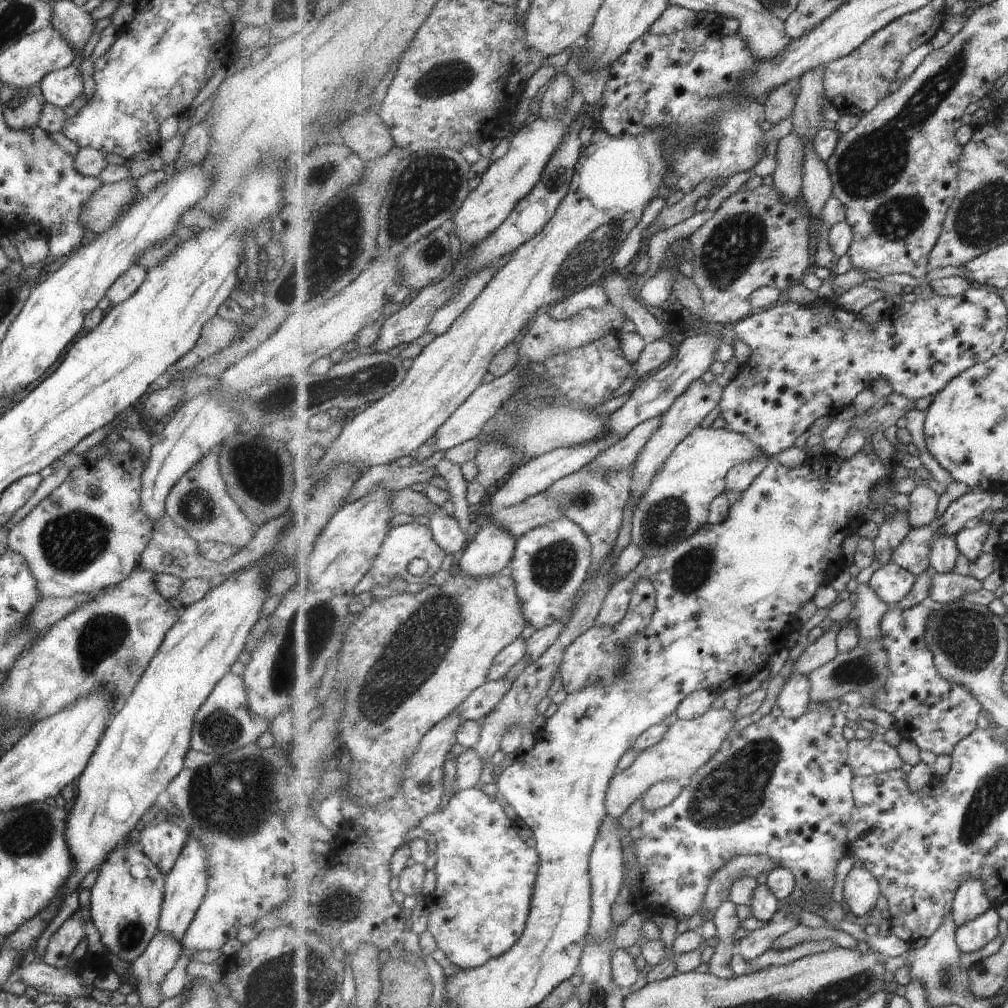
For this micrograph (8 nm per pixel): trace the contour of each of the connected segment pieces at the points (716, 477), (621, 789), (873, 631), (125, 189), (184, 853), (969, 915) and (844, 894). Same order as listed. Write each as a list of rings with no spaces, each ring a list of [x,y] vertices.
[[[695,428],[687,438],[685,438],[674,450],[673,454],[665,460],[661,470],[655,474],[649,490],[645,492],[643,500],[639,502],[635,514],[632,514],[631,542],[643,550],[645,557],[663,556],[687,538],[693,536],[709,523],[709,510],[711,504],[721,494],[726,492],[726,477],[735,466],[745,464],[745,462],[755,462],[755,460],[767,461],[770,456],[765,453],[761,446],[757,446],[753,440],[732,432],[726,428]]]
[[[727,708],[712,709],[704,716],[691,720],[677,719],[659,744],[637,755],[629,768],[613,778],[606,797],[607,813],[621,819],[637,800],[641,800],[659,782],[677,780],[688,783],[719,752],[727,734],[735,728],[736,719]]]
[[[869,582],[853,585],[850,593],[859,614],[857,628],[860,633],[860,642],[865,644],[881,638],[881,620],[890,605],[885,600],[881,600],[881,596],[875,592],[875,588]]]
[[[131,176],[114,184],[102,184],[81,206],[79,224],[85,232],[107,230],[107,226],[111,226],[115,218],[131,204],[135,190],[135,179]]]
[[[189,836],[175,858],[175,864],[164,876],[164,894],[158,918],[158,932],[171,934],[175,940],[181,940],[183,932],[187,930],[207,890],[208,875],[205,858],[207,858],[207,852],[203,850],[203,844],[197,838]]]
[[[967,878],[967,882],[963,882],[957,890],[953,908],[957,927],[994,908],[987,894],[987,884],[981,878]]]
[[[855,867],[843,882],[843,891],[838,892],[839,899],[850,908],[850,915],[866,917],[877,906],[882,890],[879,882],[869,870]]]

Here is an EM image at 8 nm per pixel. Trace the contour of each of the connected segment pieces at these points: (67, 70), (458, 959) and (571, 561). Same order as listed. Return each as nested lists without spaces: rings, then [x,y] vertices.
[[[72,65],[50,71],[38,83],[36,91],[41,93],[45,103],[59,107],[70,106],[83,91],[79,70]]]
[[[476,787],[458,792],[439,812],[427,816],[427,818],[421,822],[420,827],[423,831],[433,834],[437,844],[435,851],[437,862],[434,867],[436,872],[436,887],[426,898],[427,910],[429,910],[430,914],[428,932],[435,938],[437,948],[445,954],[453,965],[461,969],[479,968],[485,966],[487,962],[491,962],[493,958],[499,958],[503,956],[503,954],[507,954],[523,937],[527,928],[527,922],[530,918],[531,902],[534,898],[535,886],[538,882],[538,874],[541,866],[541,858],[536,846],[529,848],[529,846],[521,840],[521,836],[519,836],[519,832],[517,832],[517,823],[505,814],[502,802],[495,799],[495,797],[489,796],[489,794],[485,794],[485,792],[482,792]]]
[[[561,518],[529,530],[519,537],[515,556],[507,573],[517,582],[517,594],[523,602],[523,614],[535,631],[557,624],[573,608],[577,594],[584,589],[591,564],[593,546],[586,531],[569,518]]]

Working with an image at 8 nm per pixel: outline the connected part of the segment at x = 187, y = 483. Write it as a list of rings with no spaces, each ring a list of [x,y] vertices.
[[[218,446],[195,462],[187,473],[175,482],[165,498],[165,513],[175,526],[183,528],[191,540],[197,542],[211,542],[213,544],[227,544],[229,548],[239,551],[249,543],[255,528],[238,505],[229,497],[223,478],[217,466]]]

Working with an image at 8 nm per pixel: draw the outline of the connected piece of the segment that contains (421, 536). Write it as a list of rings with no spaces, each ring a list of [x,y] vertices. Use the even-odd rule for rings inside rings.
[[[413,522],[392,528],[383,542],[379,557],[375,558],[374,566],[371,568],[370,573],[367,574],[364,580],[357,586],[356,594],[359,595],[362,592],[369,592],[369,590],[379,588],[379,586],[389,587],[391,586],[391,580],[393,580],[395,576],[401,576],[408,584],[415,583],[427,586],[432,583],[435,574],[441,570],[441,564],[443,564],[443,560],[445,560],[447,556],[445,550],[435,541],[433,532],[429,529],[429,526]],[[415,558],[427,562],[428,569],[422,576],[414,576],[409,572],[409,562],[415,560]]]

